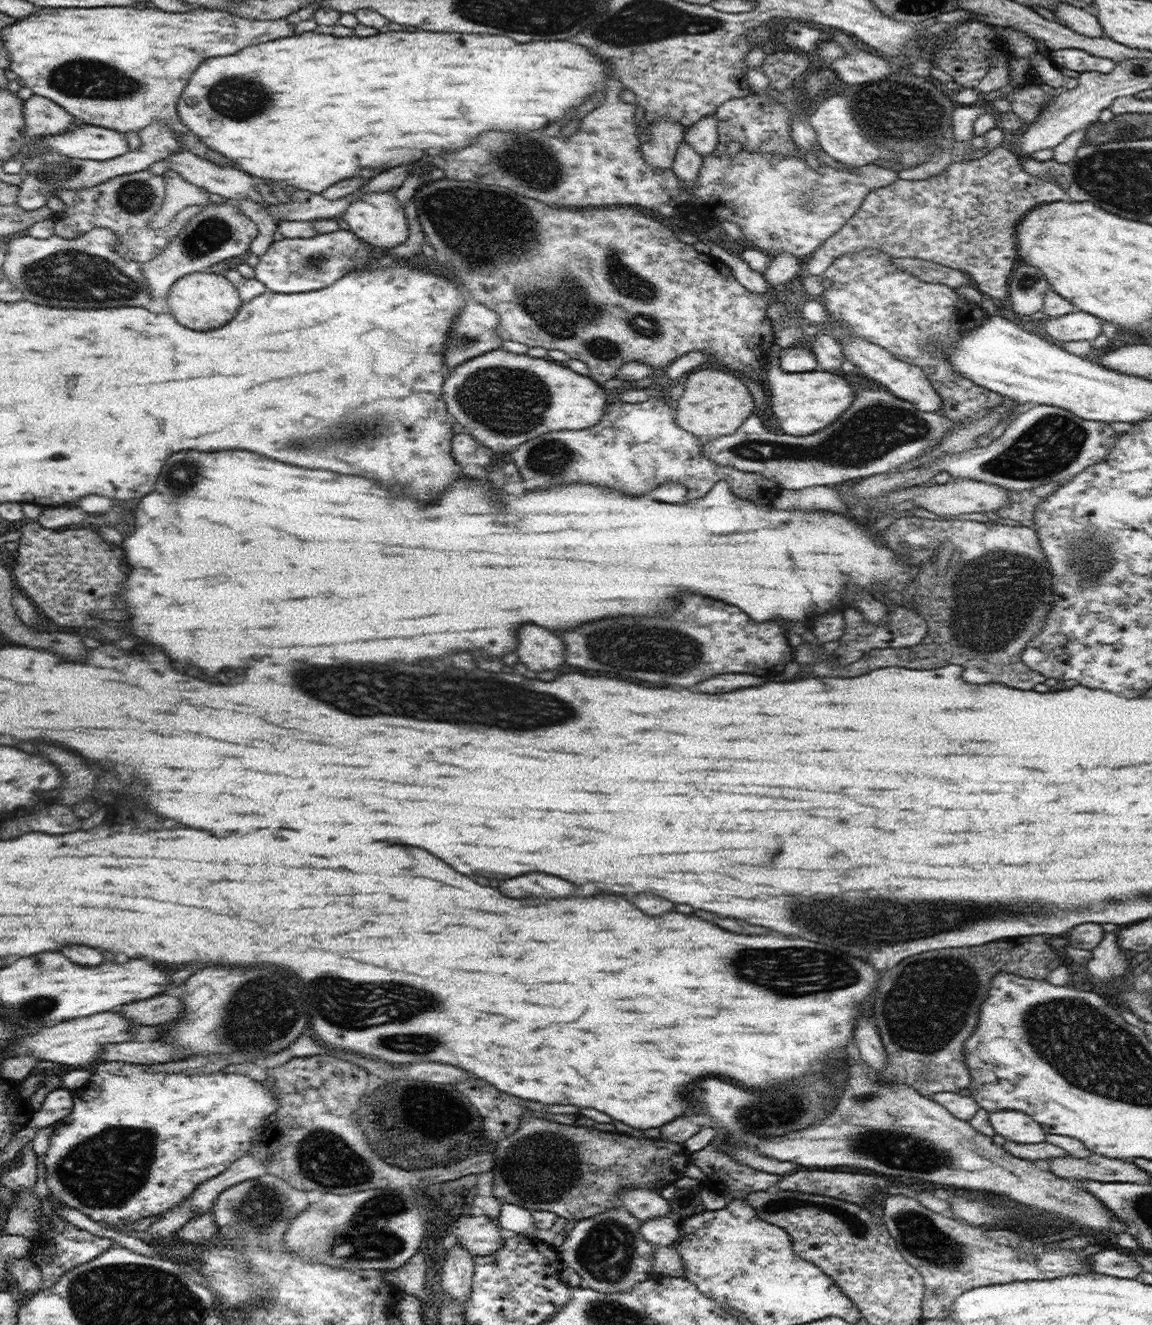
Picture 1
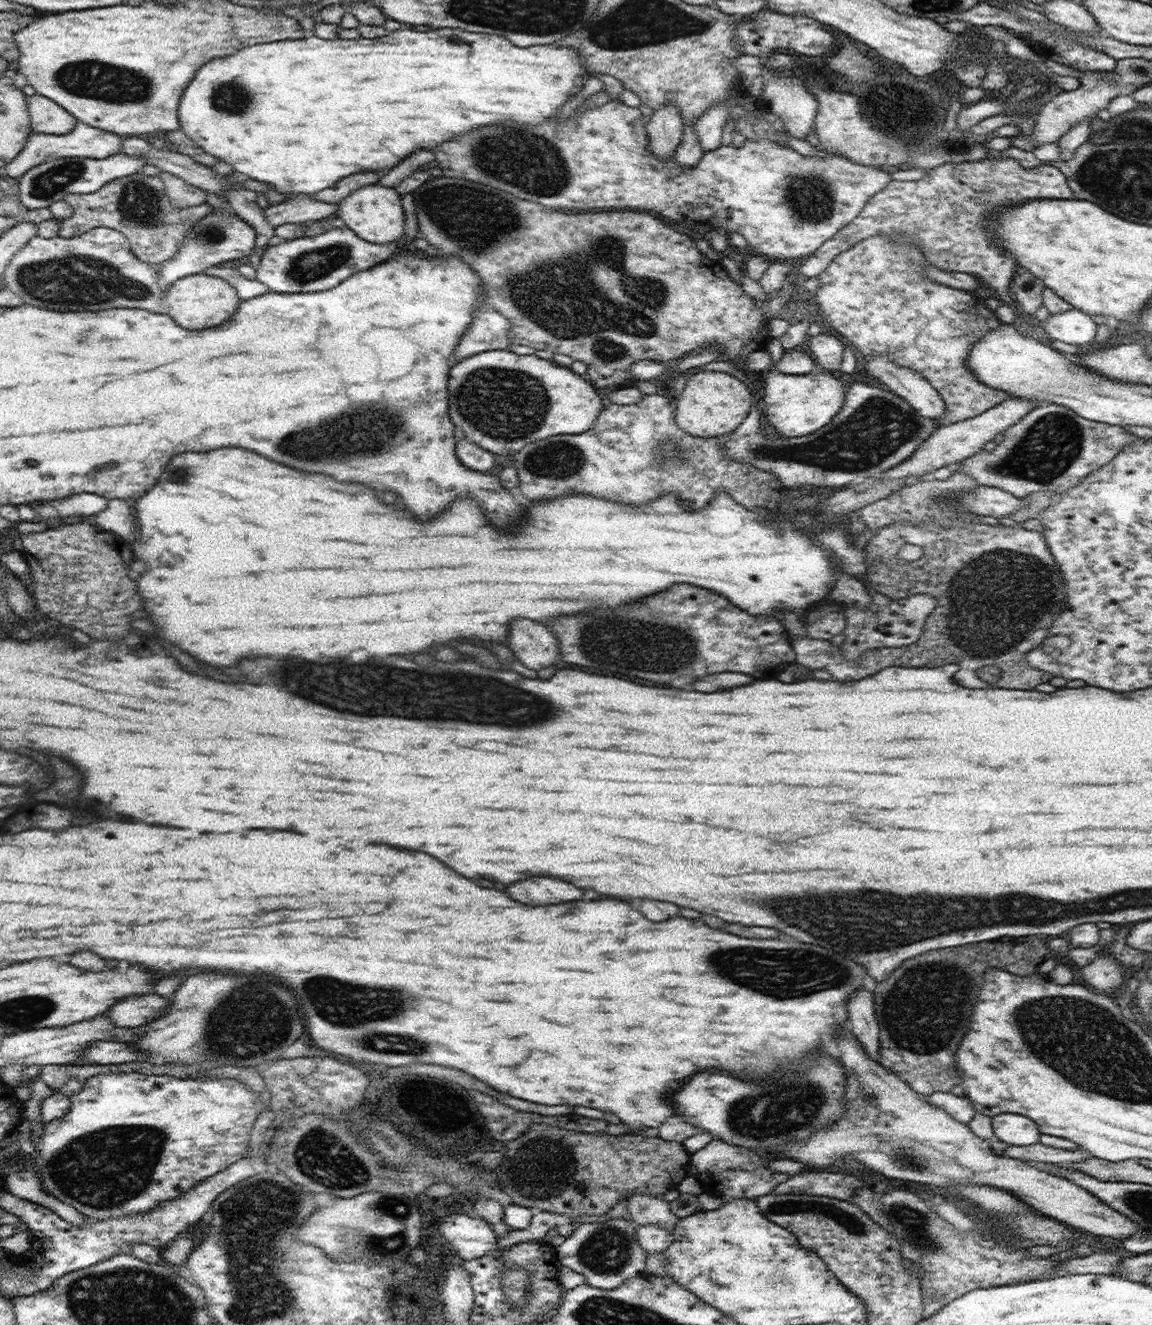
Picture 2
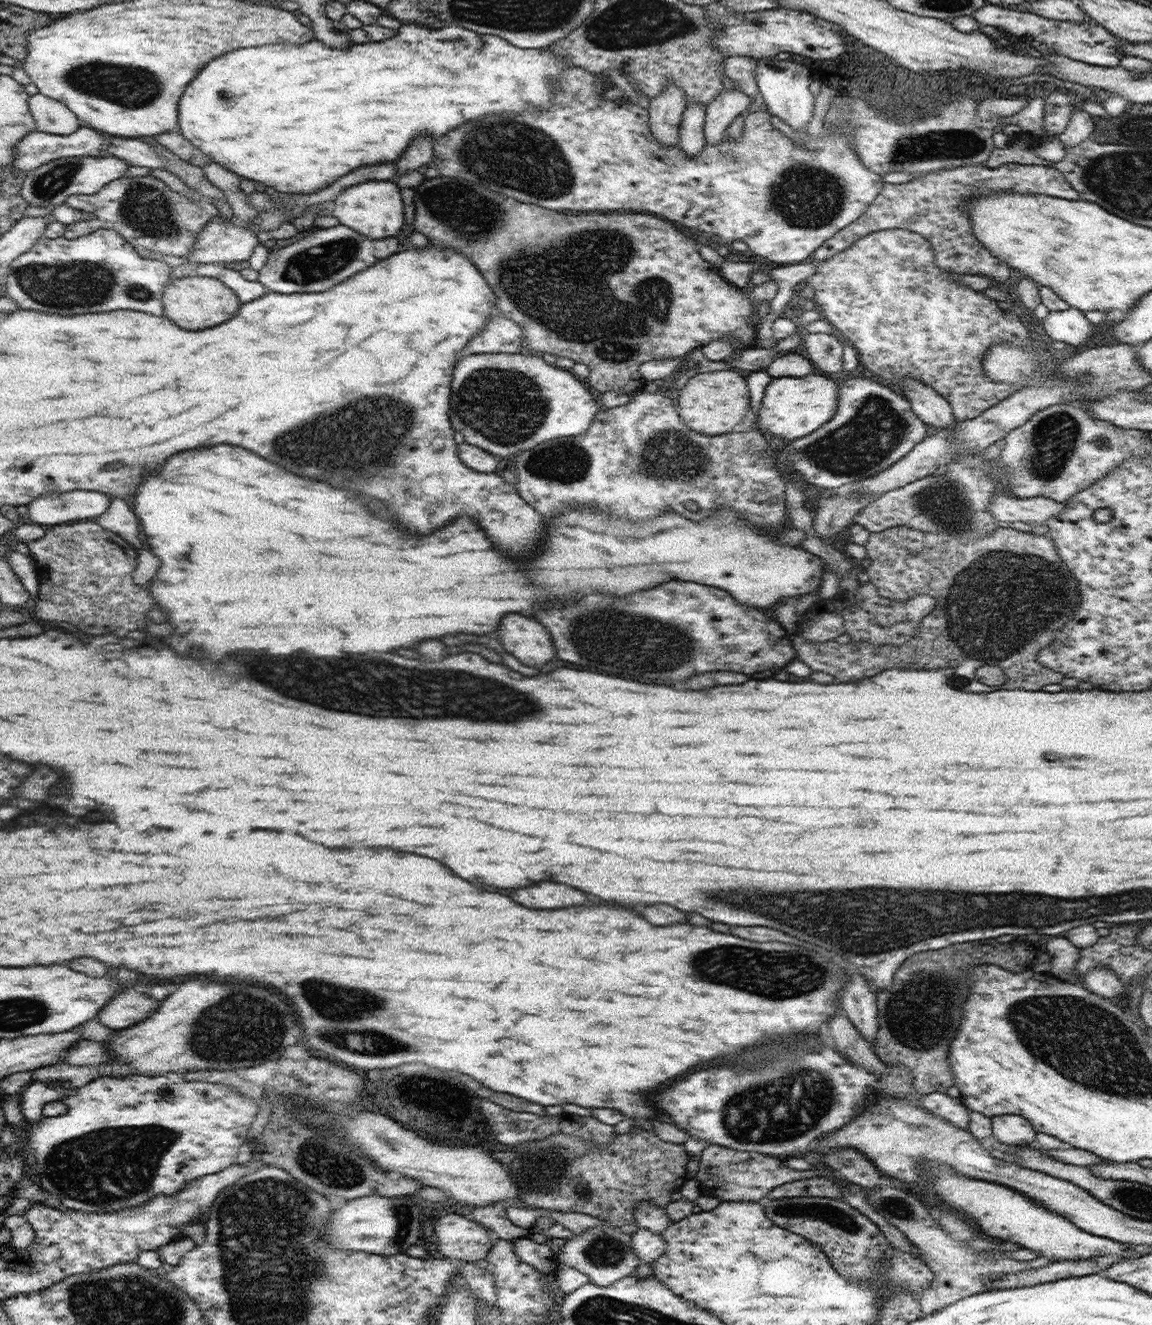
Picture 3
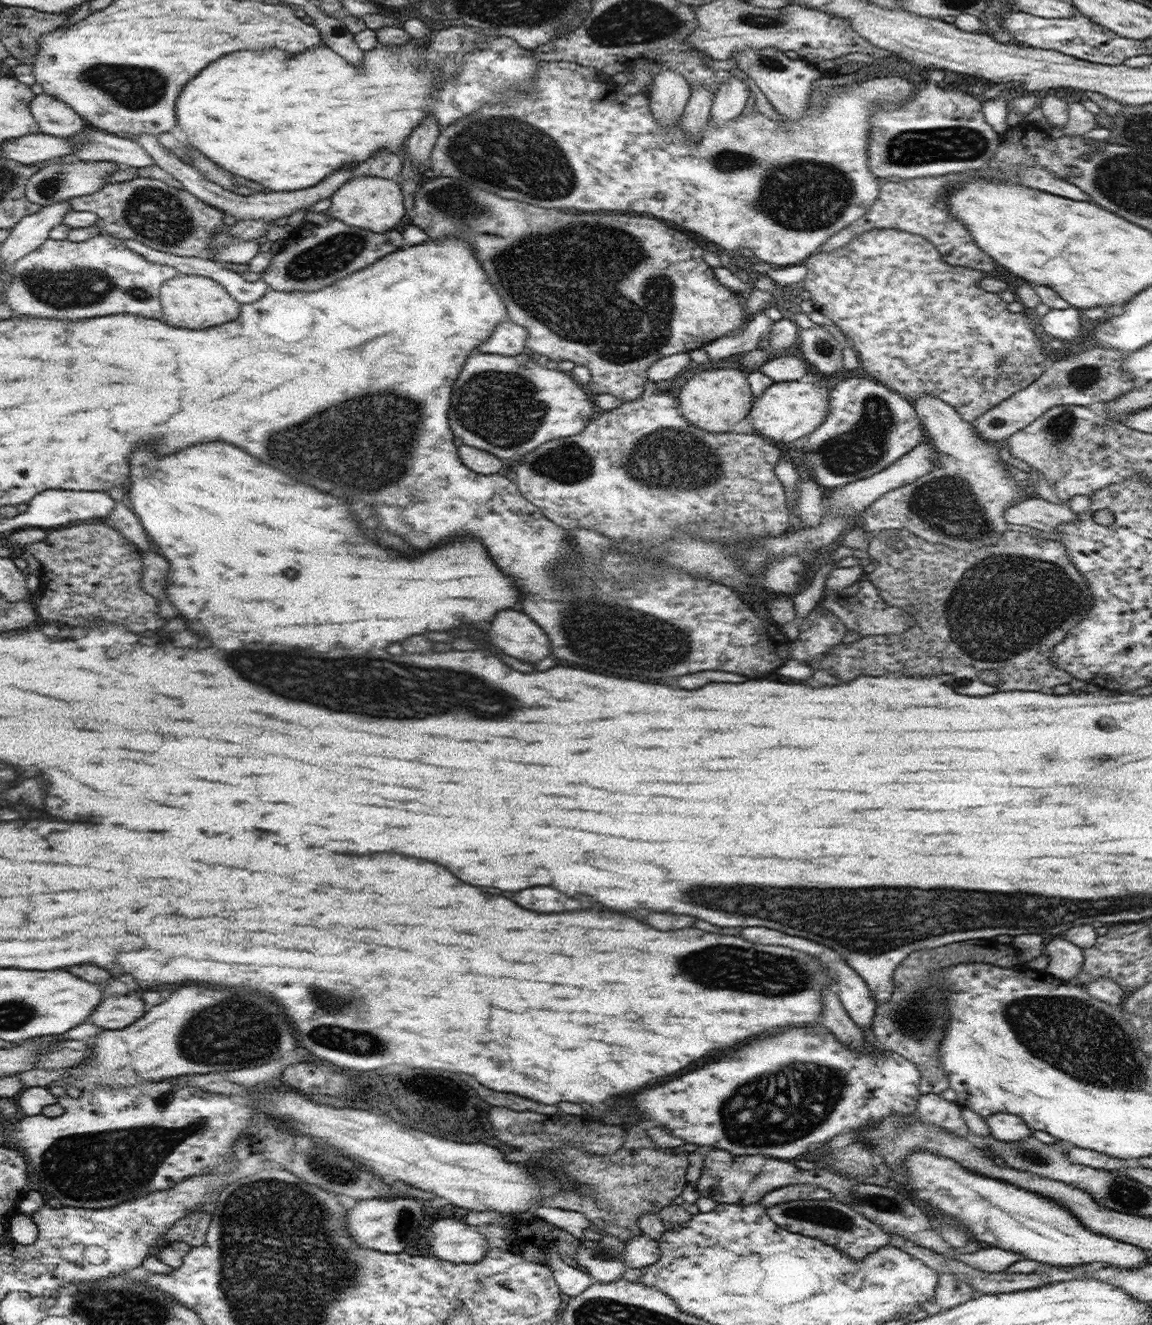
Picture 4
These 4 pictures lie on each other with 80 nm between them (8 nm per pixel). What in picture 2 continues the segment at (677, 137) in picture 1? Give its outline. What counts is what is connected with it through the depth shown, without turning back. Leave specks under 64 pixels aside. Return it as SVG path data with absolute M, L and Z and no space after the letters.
M666 103L656 110L646 124L649 139L648 148L653 155L668 160L675 156L677 146L682 142L684 125L680 110L674 103Z

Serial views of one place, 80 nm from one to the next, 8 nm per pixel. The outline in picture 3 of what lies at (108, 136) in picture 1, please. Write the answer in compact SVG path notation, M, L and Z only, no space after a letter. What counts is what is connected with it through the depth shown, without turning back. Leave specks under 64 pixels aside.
M85 124L68 136L32 131L16 144L15 165L21 171L28 172L62 157L104 156L106 135L107 133L89 128Z

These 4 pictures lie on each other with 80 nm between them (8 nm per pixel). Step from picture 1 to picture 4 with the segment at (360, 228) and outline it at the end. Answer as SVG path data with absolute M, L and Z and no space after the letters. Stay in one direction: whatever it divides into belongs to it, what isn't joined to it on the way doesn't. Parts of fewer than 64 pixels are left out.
M377 176L350 179L348 184L334 192L330 200L331 206L327 212L330 217L336 217L347 225L365 228L378 234L396 228L406 214L400 182Z

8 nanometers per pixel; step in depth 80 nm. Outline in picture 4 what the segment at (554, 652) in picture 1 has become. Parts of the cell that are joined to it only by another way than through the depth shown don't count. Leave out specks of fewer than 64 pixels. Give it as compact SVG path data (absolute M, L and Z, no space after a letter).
M504 610L490 626L492 642L508 656L522 662L538 662L550 656L550 642L544 630L526 614Z

